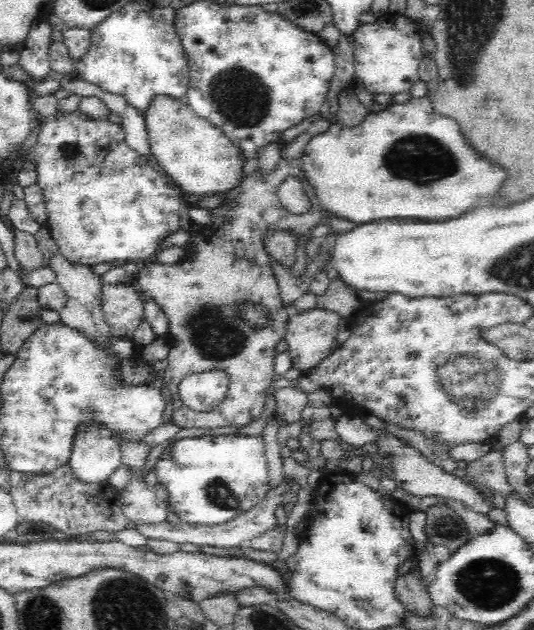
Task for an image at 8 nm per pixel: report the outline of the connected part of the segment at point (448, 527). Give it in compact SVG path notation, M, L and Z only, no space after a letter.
M435 504L426 509L424 531L433 545L445 545L454 552L471 539L467 525L455 510L445 504Z

